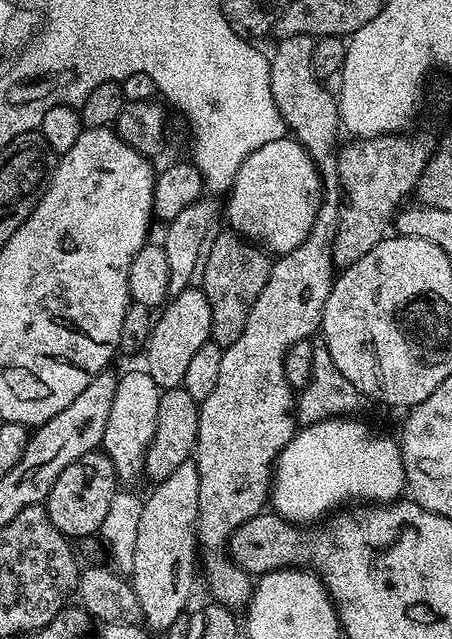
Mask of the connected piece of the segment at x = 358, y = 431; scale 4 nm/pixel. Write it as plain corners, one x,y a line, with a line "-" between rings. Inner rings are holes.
338,417
302,426
281,451
273,469
271,507
288,523
316,524
354,501
380,505
402,498
407,484
398,440
376,435
355,420

